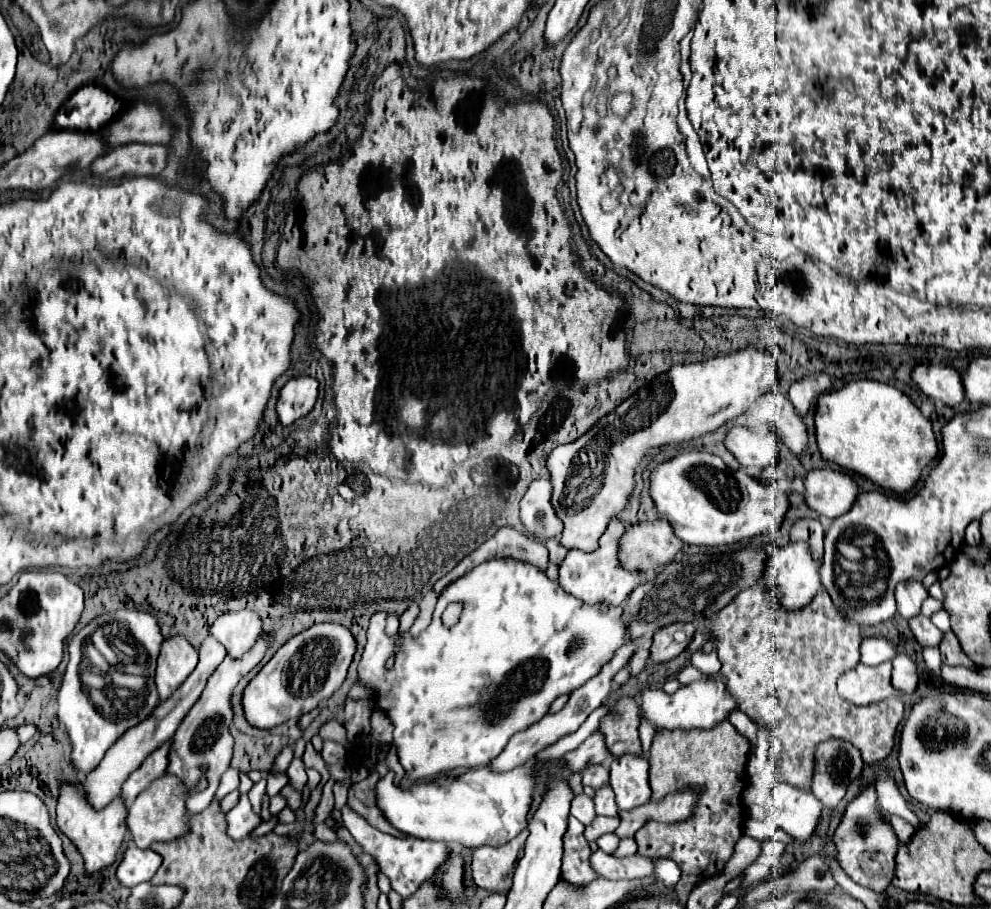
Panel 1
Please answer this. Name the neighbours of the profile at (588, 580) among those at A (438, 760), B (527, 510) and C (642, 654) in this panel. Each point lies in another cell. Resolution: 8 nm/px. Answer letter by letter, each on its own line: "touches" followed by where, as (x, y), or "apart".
A: touches (585, 602)
B: apart
C: apart

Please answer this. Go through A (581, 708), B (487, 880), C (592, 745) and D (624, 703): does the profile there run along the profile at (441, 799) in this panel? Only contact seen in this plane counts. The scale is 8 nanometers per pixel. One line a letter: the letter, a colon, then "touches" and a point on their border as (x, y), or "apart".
A: touches (548, 745)
B: touches (501, 844)
C: touches (580, 743)
D: touches (603, 717)

